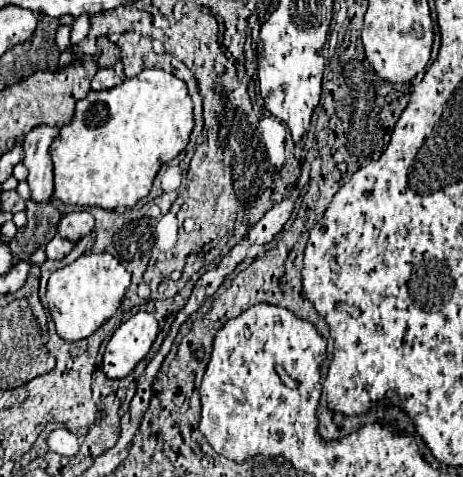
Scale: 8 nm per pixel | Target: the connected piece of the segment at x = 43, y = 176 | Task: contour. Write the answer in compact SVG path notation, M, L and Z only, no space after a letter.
M36 126L24 140L24 166L30 170L26 182L34 202L48 202L54 190L50 144L58 136L58 126Z

